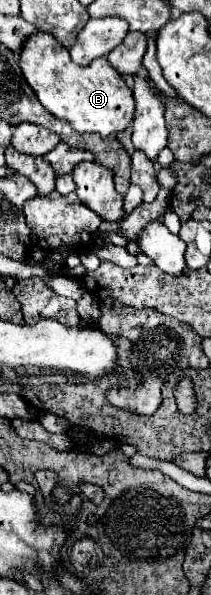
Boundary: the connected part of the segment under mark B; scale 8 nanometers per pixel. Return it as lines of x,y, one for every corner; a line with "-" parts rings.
38,32
22,48
20,68
42,106
56,118
62,118
78,132
96,132
102,138
118,134
132,124
134,98
122,76
106,58
96,58
90,66
78,66
70,60
64,48
52,34

